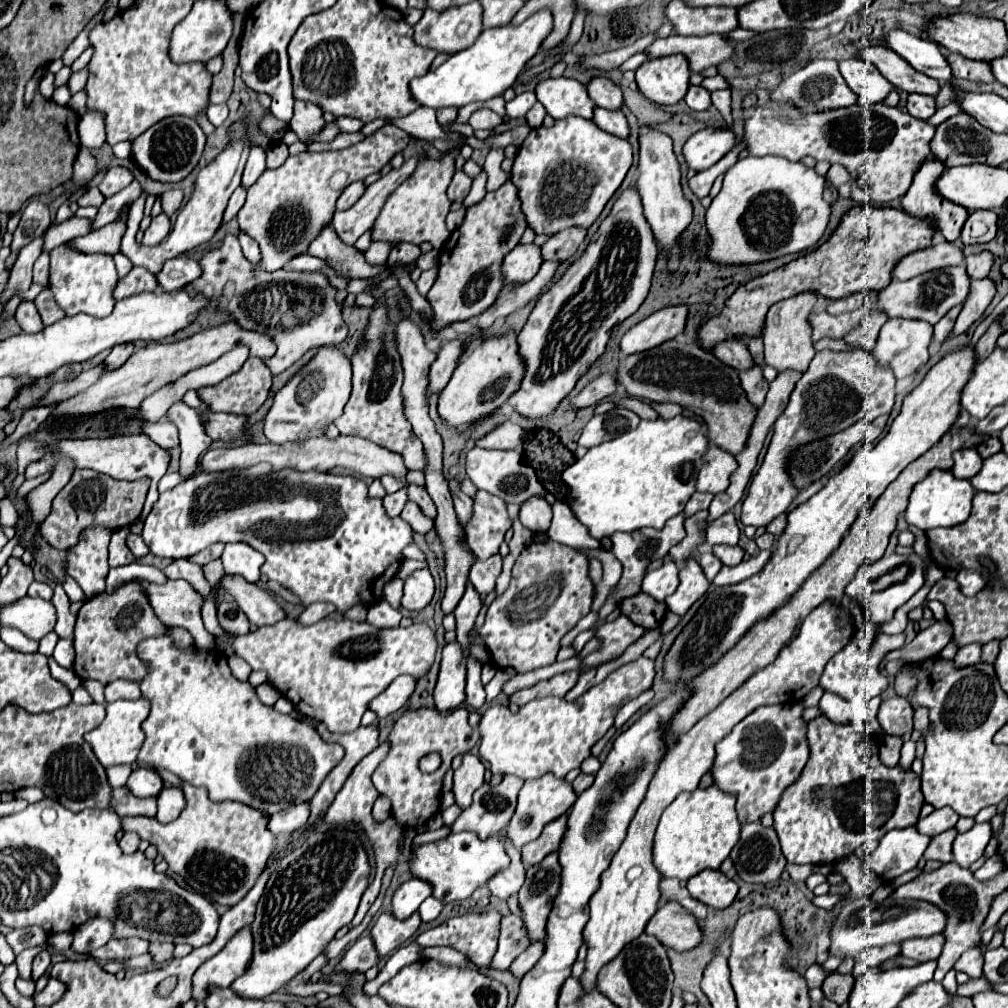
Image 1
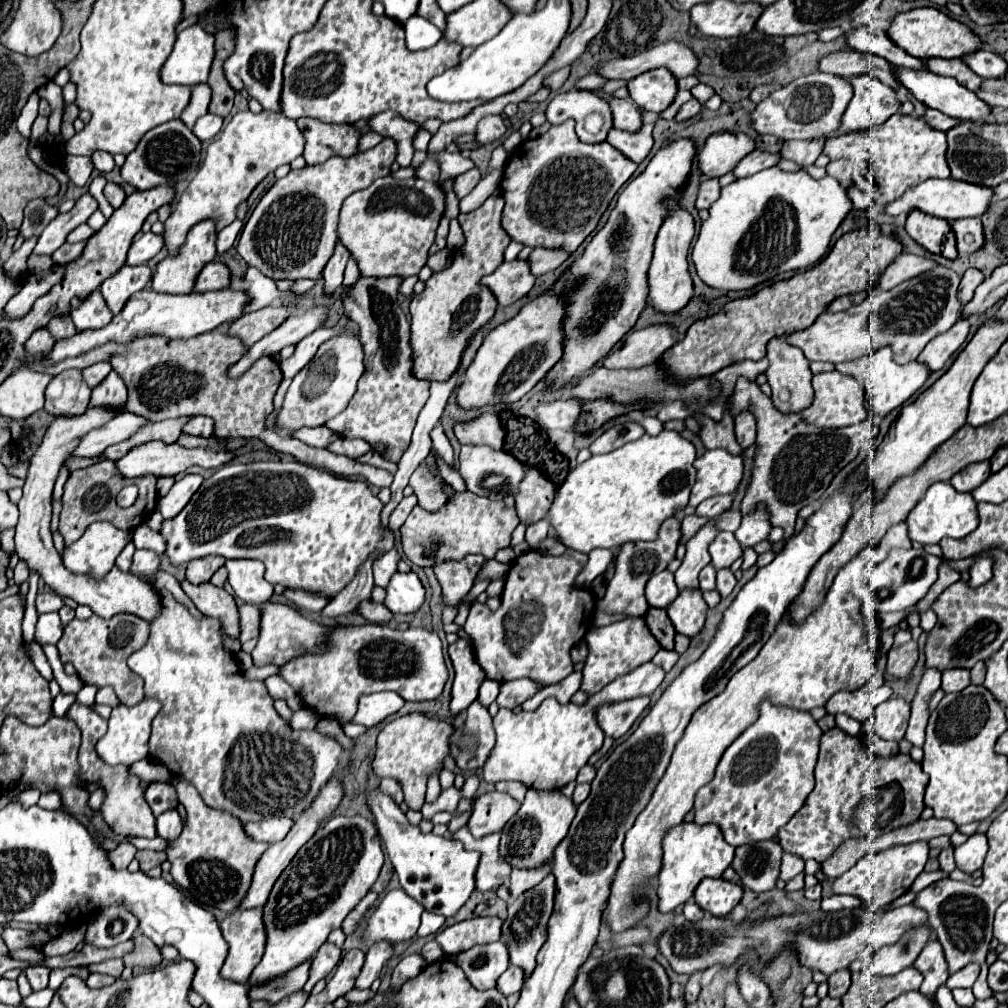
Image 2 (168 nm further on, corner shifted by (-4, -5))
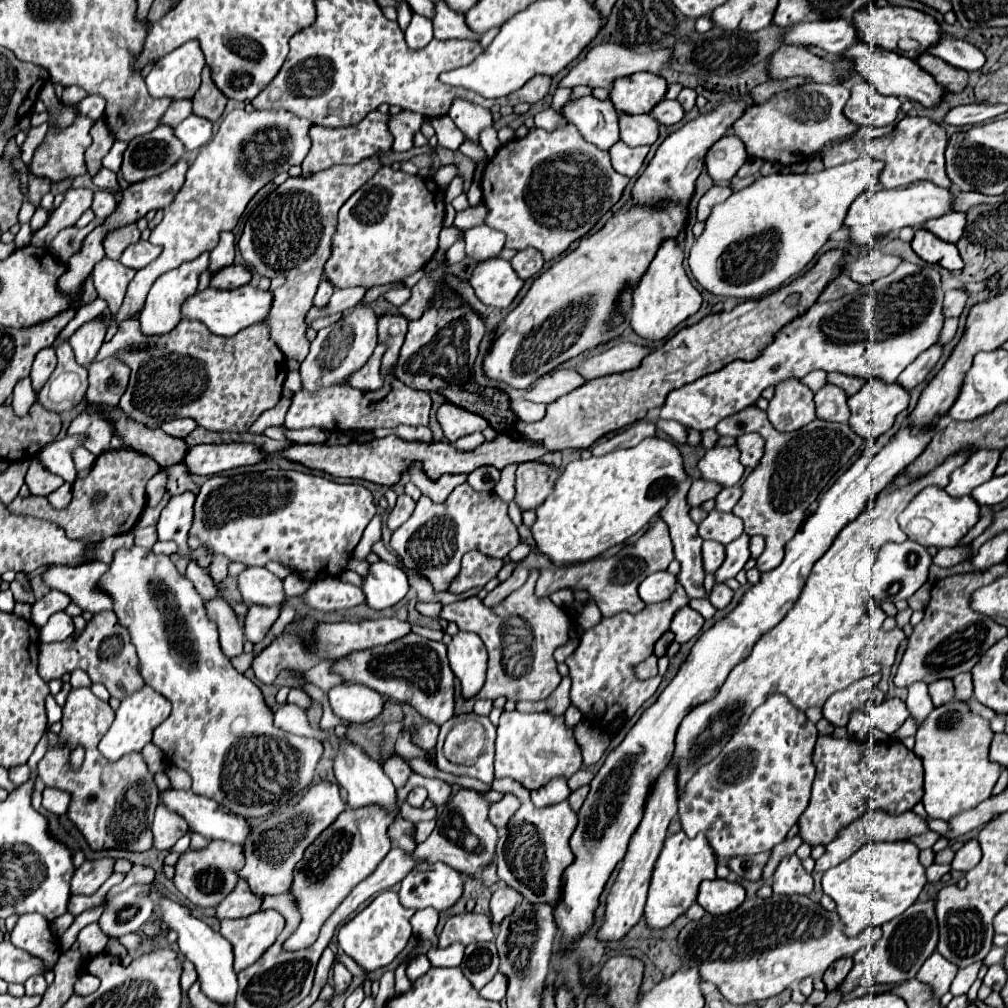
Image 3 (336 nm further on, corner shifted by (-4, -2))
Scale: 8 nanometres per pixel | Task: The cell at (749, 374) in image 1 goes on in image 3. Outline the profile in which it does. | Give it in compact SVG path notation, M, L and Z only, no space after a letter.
M744 433L740 437L736 437L736 447L740 449L740 461L744 467L756 467L762 453L764 453L764 439L756 433Z

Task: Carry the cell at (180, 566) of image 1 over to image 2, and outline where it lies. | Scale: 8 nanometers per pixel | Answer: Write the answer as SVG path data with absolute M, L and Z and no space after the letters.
M188 580L182 582L182 590L188 592L188 598L194 602L194 606L204 614L218 618L226 636L232 640L240 638L240 624L238 624L238 608L234 598L224 590L214 584L202 584L194 586L188 584Z

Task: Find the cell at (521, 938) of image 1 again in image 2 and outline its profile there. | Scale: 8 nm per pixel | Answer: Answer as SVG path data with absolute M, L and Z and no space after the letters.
M492 942L486 946L474 946L456 956L456 964L464 970L470 984L478 990L494 988L498 976L510 966L508 964L508 948L504 942Z

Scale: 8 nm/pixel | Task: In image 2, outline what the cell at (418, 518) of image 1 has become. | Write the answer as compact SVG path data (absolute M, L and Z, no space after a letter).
M456 492L440 510L428 512L420 506L414 506L408 520L400 528L400 542L404 556L420 566L436 566L448 560L462 560L468 554L484 554L494 558L498 550L510 546L512 530L518 526L518 516L514 508L508 508L504 502L476 496L472 492Z

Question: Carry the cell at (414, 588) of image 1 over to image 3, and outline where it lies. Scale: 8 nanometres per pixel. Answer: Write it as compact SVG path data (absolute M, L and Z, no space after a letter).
M378 561L364 577L362 589L366 595L366 603L372 609L388 609L406 597L410 583L400 567L394 567L386 561Z

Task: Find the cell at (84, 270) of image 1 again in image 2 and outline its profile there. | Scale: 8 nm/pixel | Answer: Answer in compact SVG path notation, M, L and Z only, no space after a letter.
M92 292L88 300L72 300L72 322L78 332L90 330L90 328L104 328L112 320L112 312L108 312L108 306L104 304L104 298L98 292Z

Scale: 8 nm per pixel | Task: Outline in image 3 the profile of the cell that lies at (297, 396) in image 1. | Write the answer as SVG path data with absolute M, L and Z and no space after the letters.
M356 307L354 311L346 313L338 323L320 329L318 337L310 343L310 353L300 365L300 377L302 377L302 389L304 391L316 391L326 389L334 385L342 385L354 371L364 367L364 363L370 359L372 351L378 345L376 339L376 313L368 307Z

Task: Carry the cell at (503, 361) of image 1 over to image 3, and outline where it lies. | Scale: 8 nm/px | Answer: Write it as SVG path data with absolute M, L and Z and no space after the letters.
M668 205L668 207L664 207L664 209L634 207L634 209L628 209L626 213L614 213L614 217L610 217L610 219L608 219L608 223L606 223L606 225L604 225L598 233L594 233L594 235L590 235L590 237L584 237L584 239L580 241L578 249L574 249L574 251L566 253L566 255L564 255L558 263L554 263L548 271L544 271L538 279L534 279L534 283L532 283L530 291L524 295L524 299L518 303L518 307L516 307L516 309L512 309L512 311L508 313L508 317L506 317L506 319L498 325L498 329L496 329L496 337L494 337L494 341L492 341L490 349L488 349L488 355L486 355L484 363L482 363L484 375L486 375L488 379L508 383L508 385L510 385L510 387L514 387L514 389L530 389L530 387L536 383L536 379L540 379L540 377L544 377L546 373L554 371L560 363L564 363L564 361L568 361L568 359L572 359L572 357L576 357L576 355L580 355L580 353L584 353L584 351L588 351L588 349L594 349L594 347L598 347L600 343L608 343L608 341L616 339L616 337L624 331L626 323L624 323L624 325L620 325L618 329L612 329L612 327L608 325L608 317L610 317L610 313L616 309L616 299L618 299L620 289L622 289L626 283L638 283L638 281L640 281L640 277L642 277L642 275L644 275L644 271L648 269L650 261L654 259L654 255L656 255L656 251L658 251L658 245L660 245L666 237L676 237L676 235L680 233L682 225L684 225L684 205Z

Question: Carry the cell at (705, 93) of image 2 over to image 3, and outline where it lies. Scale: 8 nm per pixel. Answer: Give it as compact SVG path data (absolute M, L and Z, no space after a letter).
M684 87L684 89L680 91L680 95L678 95L678 101L682 103L684 111L690 111L690 109L696 105L696 97L698 97L698 93L696 93L694 89L690 89L690 87Z

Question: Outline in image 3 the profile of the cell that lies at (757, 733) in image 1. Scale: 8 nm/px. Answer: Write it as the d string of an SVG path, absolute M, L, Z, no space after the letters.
M768 695L720 755L700 767L688 781L678 801L682 831L688 837L704 833L718 861L768 851L782 843L810 801L810 787L816 775L812 763L816 739L818 729L804 711L792 707L784 695Z

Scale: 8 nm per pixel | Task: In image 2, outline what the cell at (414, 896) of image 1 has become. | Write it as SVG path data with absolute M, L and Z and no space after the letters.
M402 888L390 890L386 892L384 900L380 900L370 912L362 942L366 942L368 946L380 940L388 942L390 946L406 942L416 934L422 912L424 910L420 908L420 904L408 898Z

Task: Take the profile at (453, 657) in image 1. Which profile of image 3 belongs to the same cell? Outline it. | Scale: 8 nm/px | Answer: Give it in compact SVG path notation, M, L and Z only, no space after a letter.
M458 631L448 645L448 661L462 683L464 699L476 697L484 685L484 673L488 671L488 655L480 637L476 633Z

